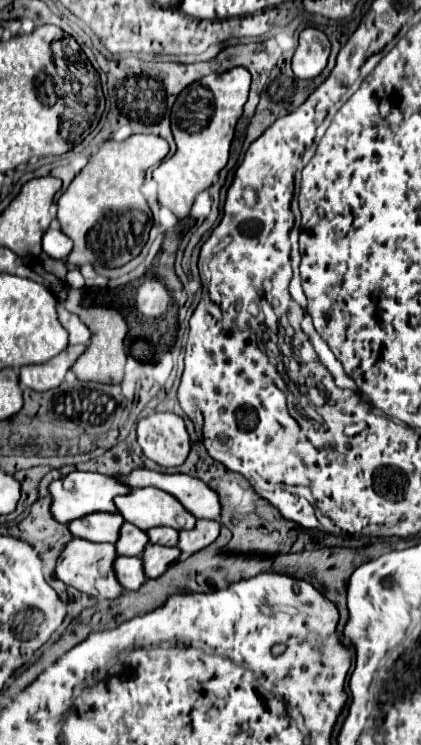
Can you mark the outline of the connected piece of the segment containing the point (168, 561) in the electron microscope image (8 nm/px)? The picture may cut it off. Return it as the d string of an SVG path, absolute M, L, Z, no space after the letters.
M148 545L142 555L144 573L146 577L160 577L174 561L178 561L180 549L178 547L162 547L162 545Z

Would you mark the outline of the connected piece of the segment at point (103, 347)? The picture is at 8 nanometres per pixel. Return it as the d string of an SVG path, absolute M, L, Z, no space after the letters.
M88 307L88 309L78 309L78 317L84 321L84 325L90 329L90 345L88 349L80 355L80 359L74 363L72 371L76 377L82 381L100 381L100 383L120 383L124 377L124 363L126 363L126 347L124 347L124 337L126 337L126 321L124 317L110 307Z

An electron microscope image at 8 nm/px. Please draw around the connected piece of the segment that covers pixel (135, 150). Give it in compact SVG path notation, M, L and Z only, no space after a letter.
M130 135L126 141L102 143L56 203L62 233L74 241L68 263L120 267L142 251L152 227L152 211L140 187L146 169L156 167L166 155L168 143L156 135Z

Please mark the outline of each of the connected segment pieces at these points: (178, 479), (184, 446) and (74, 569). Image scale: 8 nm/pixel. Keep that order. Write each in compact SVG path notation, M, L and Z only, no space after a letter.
M134 469L128 475L114 477L128 487L156 487L174 495L196 519L220 519L220 499L216 491L192 475Z
M152 413L138 421L138 445L144 455L162 467L178 467L190 453L184 419L176 413Z
M74 537L68 541L68 545L64 545L64 551L60 553L60 559L56 563L56 577L86 595L116 599L122 593L122 587L116 581L112 571L114 557L116 557L116 547L112 543L92 543L92 541Z

